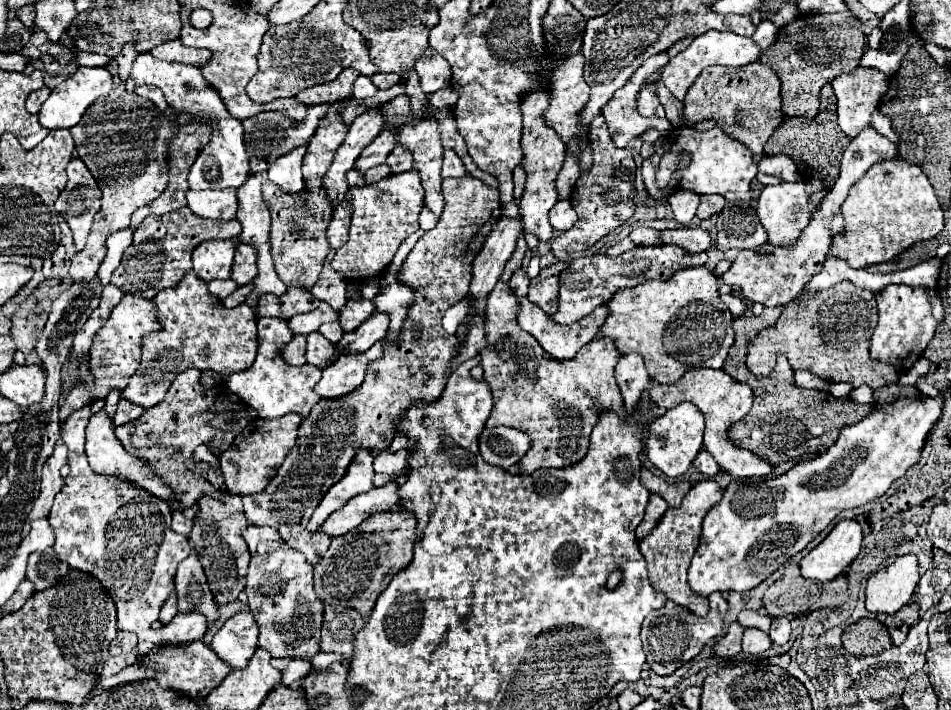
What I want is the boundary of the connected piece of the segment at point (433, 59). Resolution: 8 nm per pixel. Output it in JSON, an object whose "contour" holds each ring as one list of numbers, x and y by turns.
{"contour":[[428,48,426,54,416,60,414,68,416,68,418,76,420,76,422,90,428,92,428,94,432,94,436,90,442,90,442,88,446,88,450,84,450,76,452,76,450,66,432,48]]}

